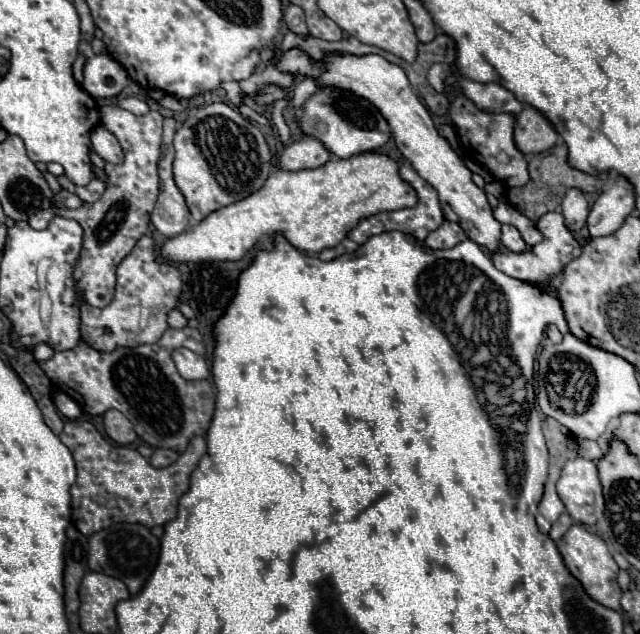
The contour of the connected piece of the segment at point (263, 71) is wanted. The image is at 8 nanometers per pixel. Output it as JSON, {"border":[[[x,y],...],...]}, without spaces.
{"border":[[[258,63],[258,67],[254,69],[254,73],[252,73],[248,79],[240,81],[240,87],[242,87],[242,93],[252,95],[252,93],[256,93],[262,85],[270,85],[270,83],[282,85],[282,87],[290,89],[292,83],[294,83],[294,75],[280,73],[278,69],[274,69],[272,63]]]}

